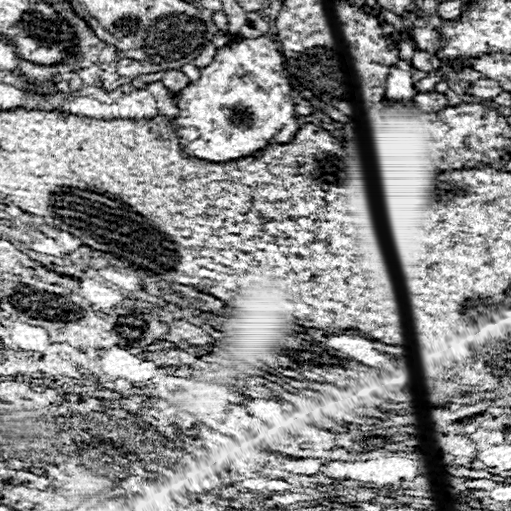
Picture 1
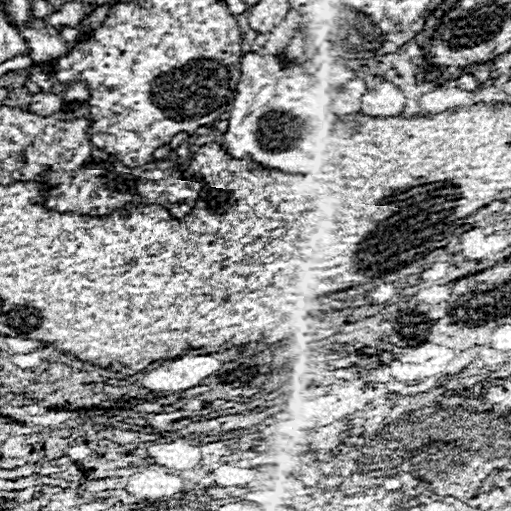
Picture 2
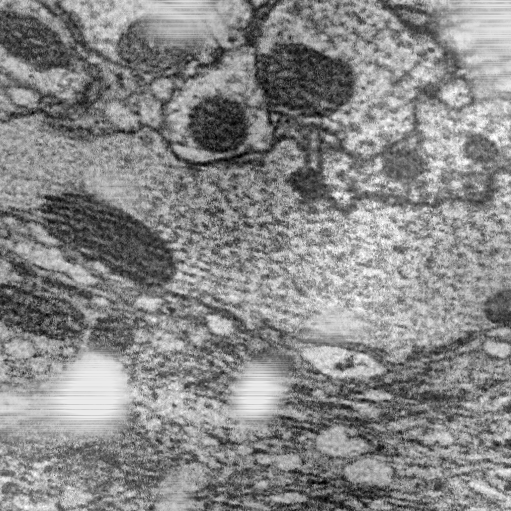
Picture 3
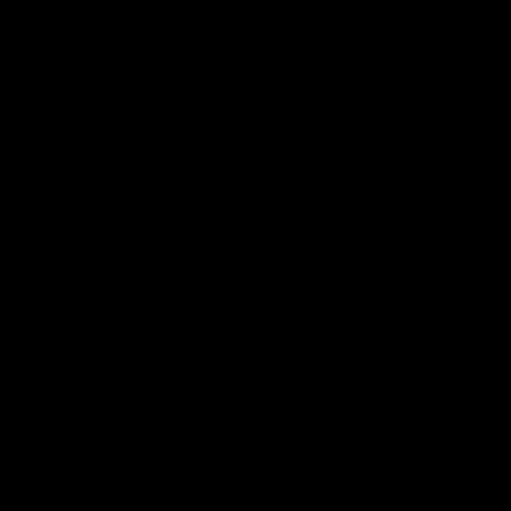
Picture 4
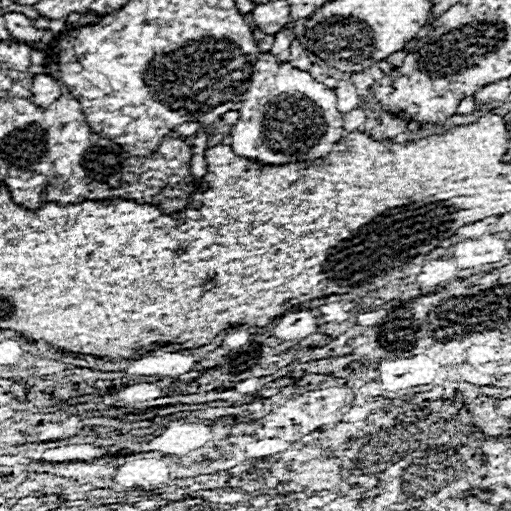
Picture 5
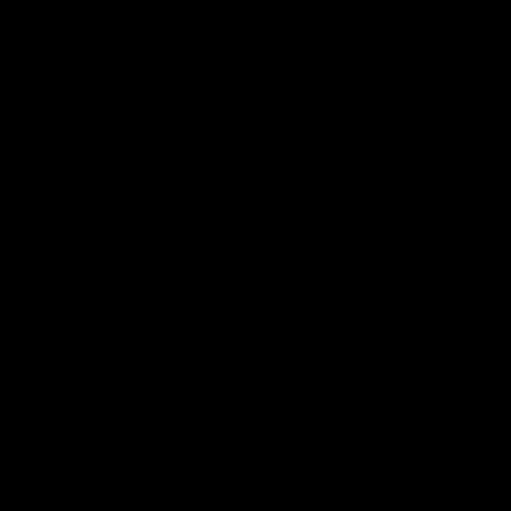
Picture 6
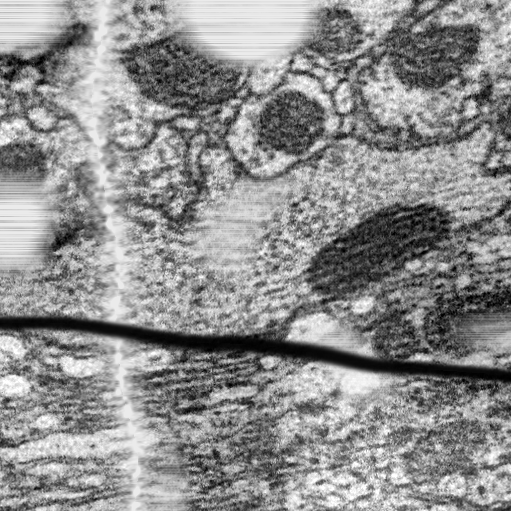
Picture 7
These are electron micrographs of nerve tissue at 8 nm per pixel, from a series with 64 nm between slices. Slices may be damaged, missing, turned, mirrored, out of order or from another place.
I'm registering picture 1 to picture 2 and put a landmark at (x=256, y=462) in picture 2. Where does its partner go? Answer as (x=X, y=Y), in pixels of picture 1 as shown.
(x=273, y=448)

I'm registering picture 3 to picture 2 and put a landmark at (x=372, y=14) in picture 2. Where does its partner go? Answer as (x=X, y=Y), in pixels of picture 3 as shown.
(x=126, y=26)

